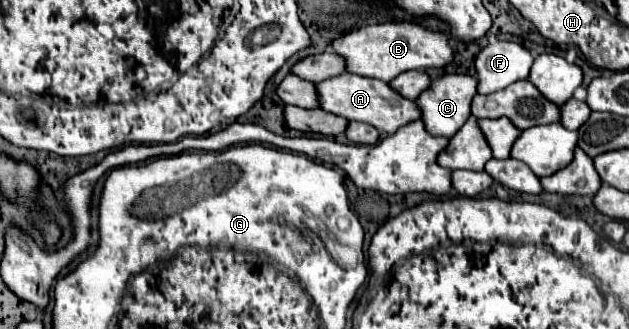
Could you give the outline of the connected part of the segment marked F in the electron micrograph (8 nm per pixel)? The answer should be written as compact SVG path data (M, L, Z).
M514 41L488 43L476 57L478 93L488 95L508 87L514 81L528 79L534 57Z

